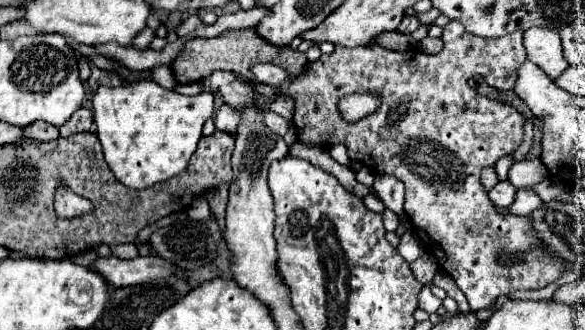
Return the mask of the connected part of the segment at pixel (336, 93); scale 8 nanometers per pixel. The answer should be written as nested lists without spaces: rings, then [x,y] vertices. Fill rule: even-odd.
[[[449,21],[443,29],[443,51],[437,55],[427,55],[421,51],[389,51],[381,45],[369,47],[335,47],[333,55],[321,55],[319,61],[309,63],[297,79],[289,79],[287,71],[271,63],[259,63],[251,71],[255,79],[261,83],[269,83],[271,87],[279,87],[279,93],[287,93],[295,99],[295,127],[299,141],[311,147],[331,147],[345,145],[347,153],[353,161],[361,161],[369,169],[375,167],[375,173],[395,175],[405,185],[405,213],[409,215],[413,227],[417,229],[419,239],[425,249],[435,255],[437,263],[455,279],[457,287],[465,293],[473,311],[489,307],[497,297],[509,295],[517,289],[539,289],[559,279],[565,273],[565,263],[559,257],[551,257],[545,253],[541,245],[537,245],[535,233],[531,233],[529,217],[515,217],[511,213],[497,213],[493,203],[489,201],[485,189],[479,183],[479,175],[483,167],[495,165],[497,159],[513,153],[523,143],[523,119],[511,105],[479,95],[469,79],[481,75],[485,83],[493,89],[507,91],[515,85],[515,69],[527,59],[523,49],[523,31],[513,31],[509,35],[487,39],[469,35],[459,21]],[[375,91],[383,97],[377,113],[357,121],[347,123],[341,119],[337,111],[337,101],[351,93]],[[439,147],[451,153],[455,159],[439,159]],[[503,249],[515,251],[523,255],[523,261],[517,265],[501,267],[495,255]]]

